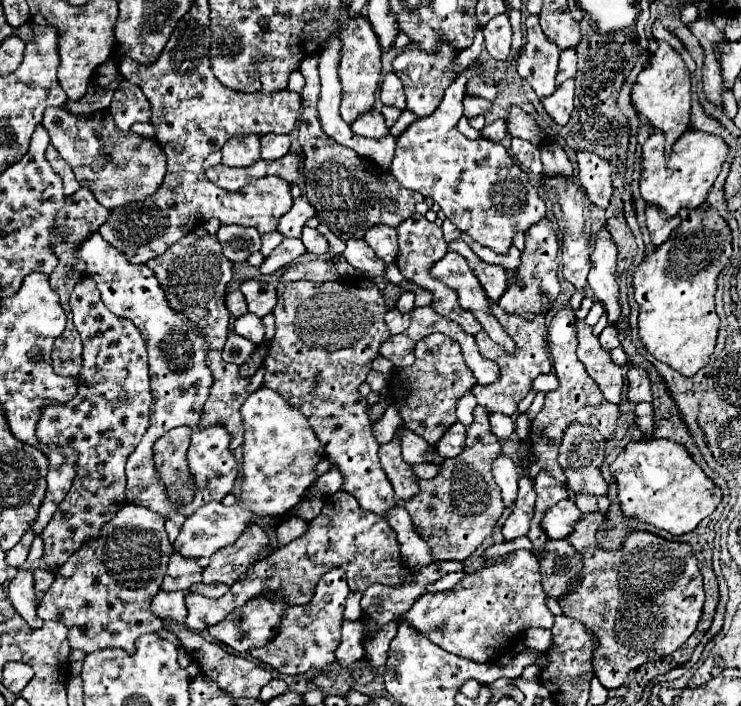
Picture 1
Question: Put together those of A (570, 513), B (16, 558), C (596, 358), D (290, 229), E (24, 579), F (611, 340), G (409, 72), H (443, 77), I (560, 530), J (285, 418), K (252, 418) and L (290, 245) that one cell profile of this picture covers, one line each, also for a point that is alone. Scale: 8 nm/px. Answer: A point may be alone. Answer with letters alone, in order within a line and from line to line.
A I
B
C
D
E
F
G H
J K
L

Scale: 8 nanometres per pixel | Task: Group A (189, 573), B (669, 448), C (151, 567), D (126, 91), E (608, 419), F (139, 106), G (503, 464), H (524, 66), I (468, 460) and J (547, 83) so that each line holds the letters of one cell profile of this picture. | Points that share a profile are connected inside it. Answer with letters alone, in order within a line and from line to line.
A
B
C
D F
E
G
H J
I

